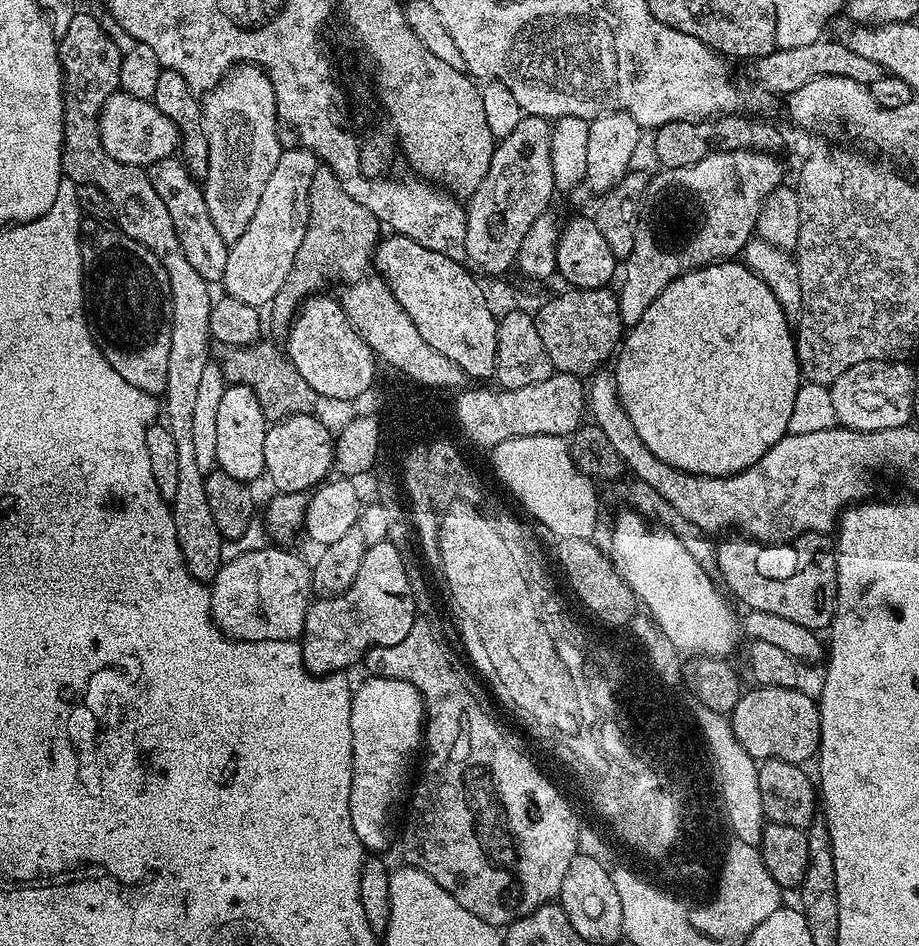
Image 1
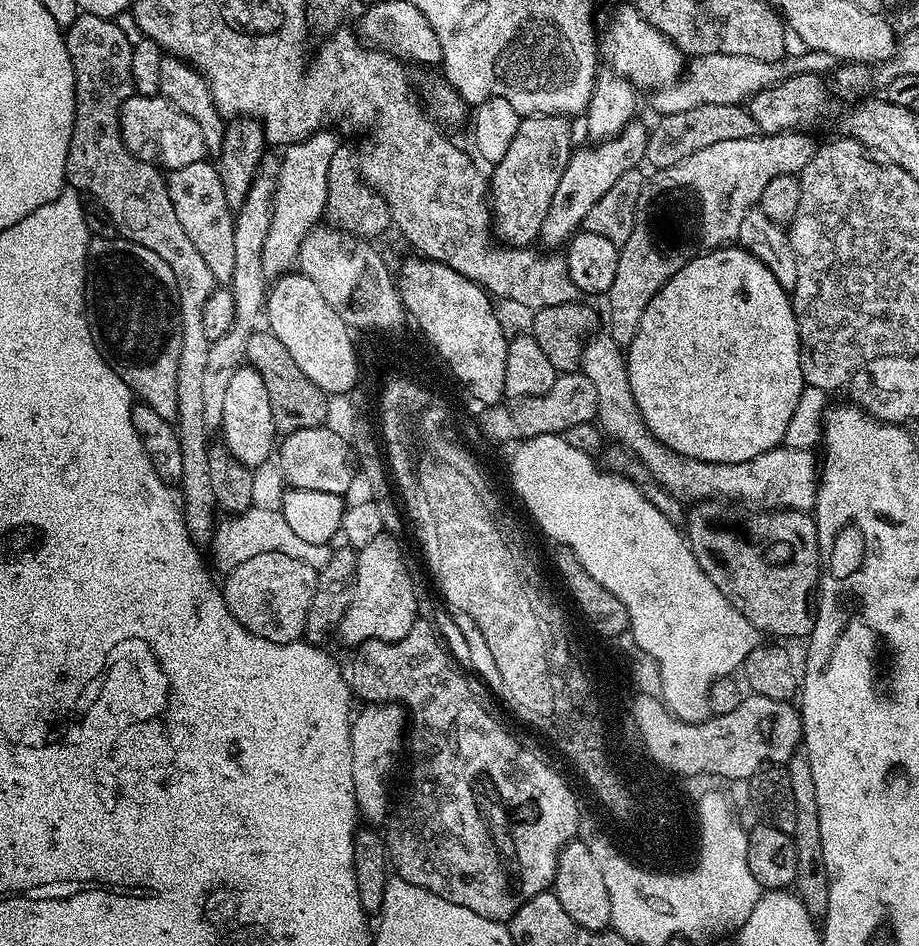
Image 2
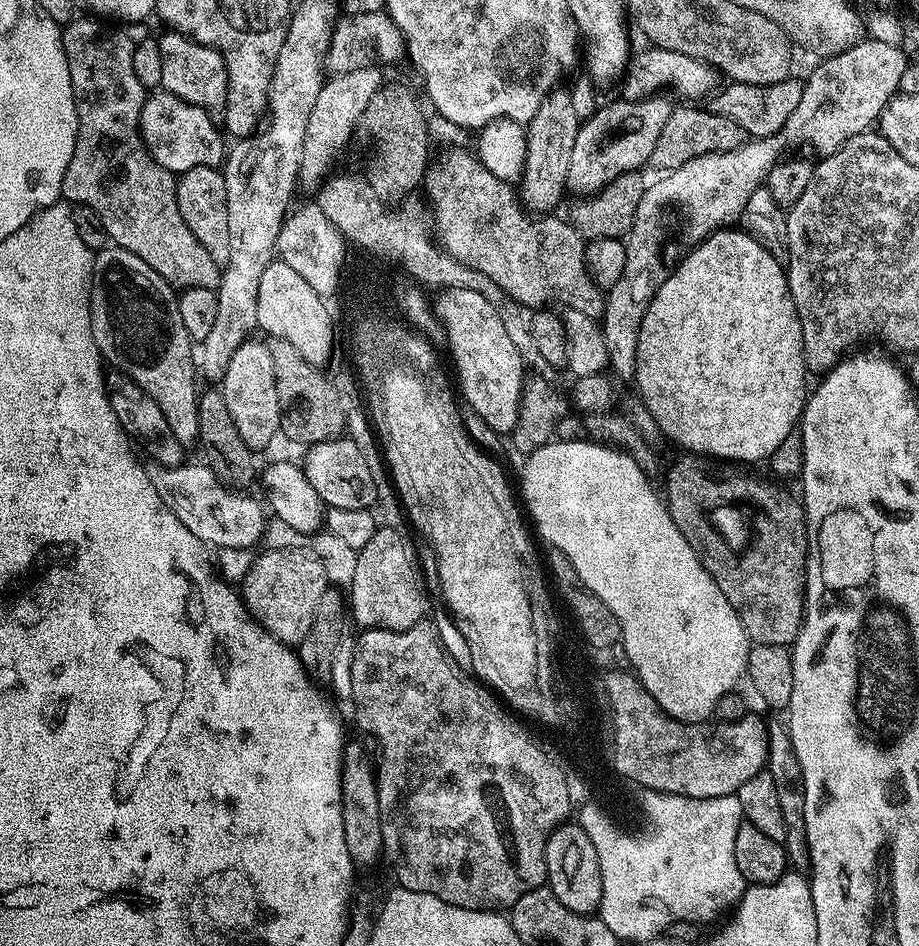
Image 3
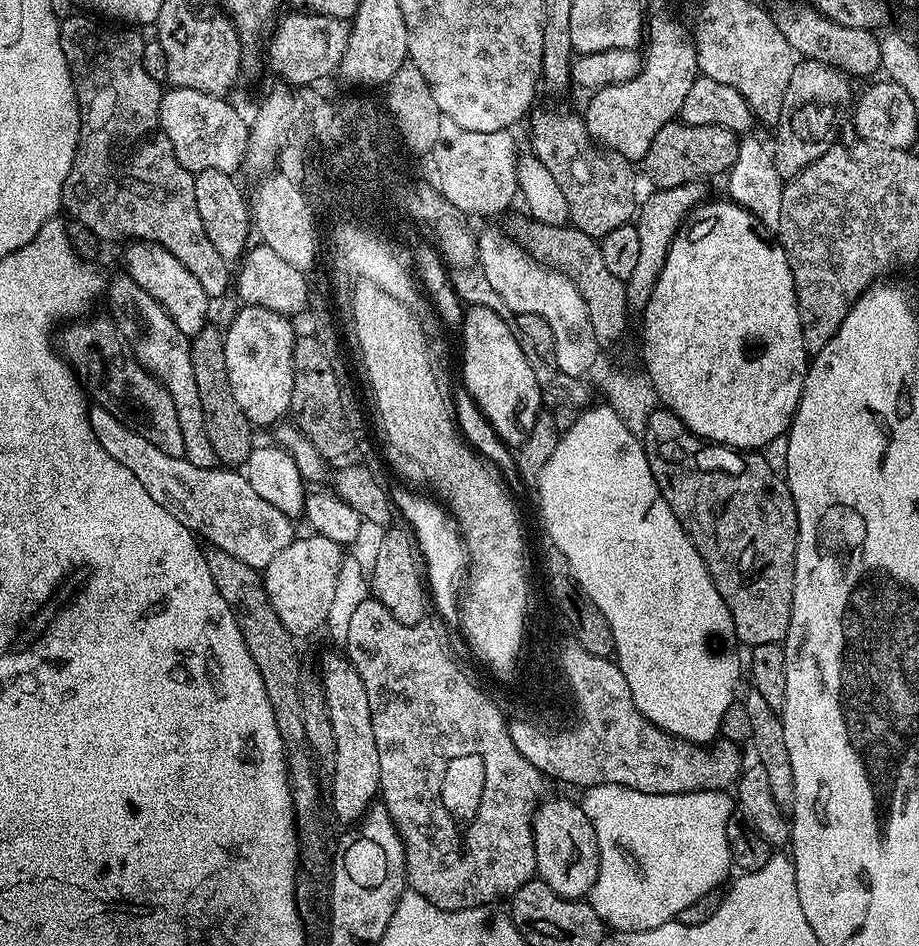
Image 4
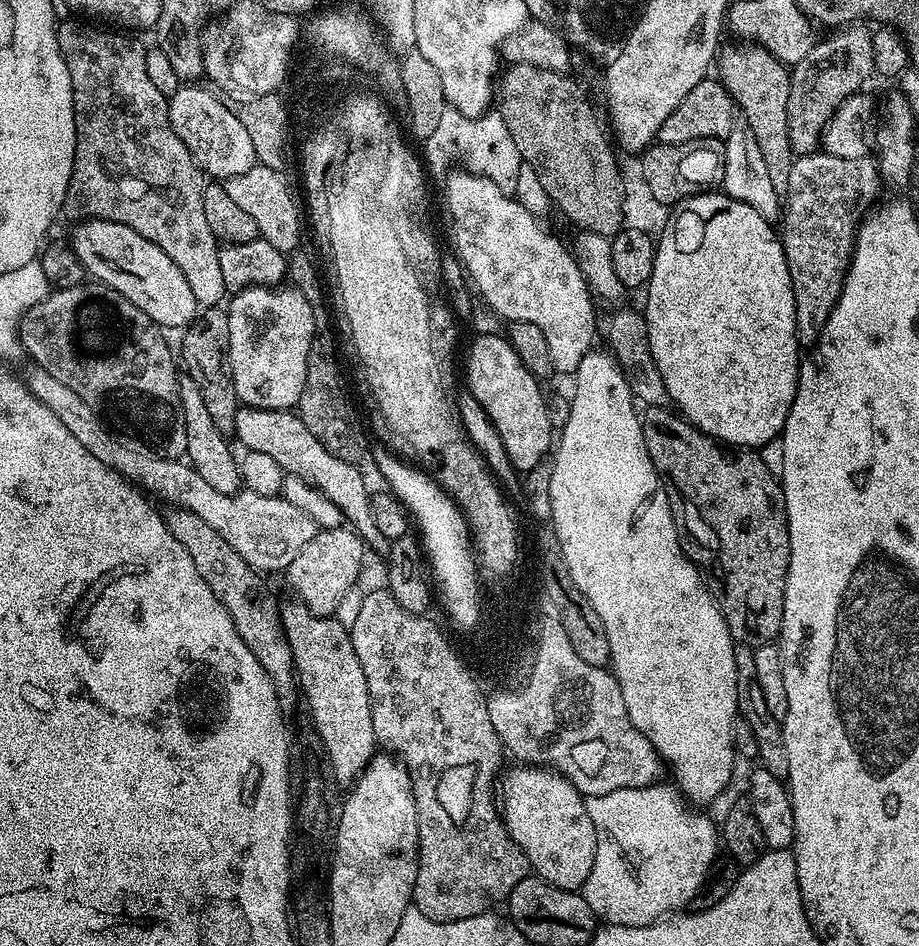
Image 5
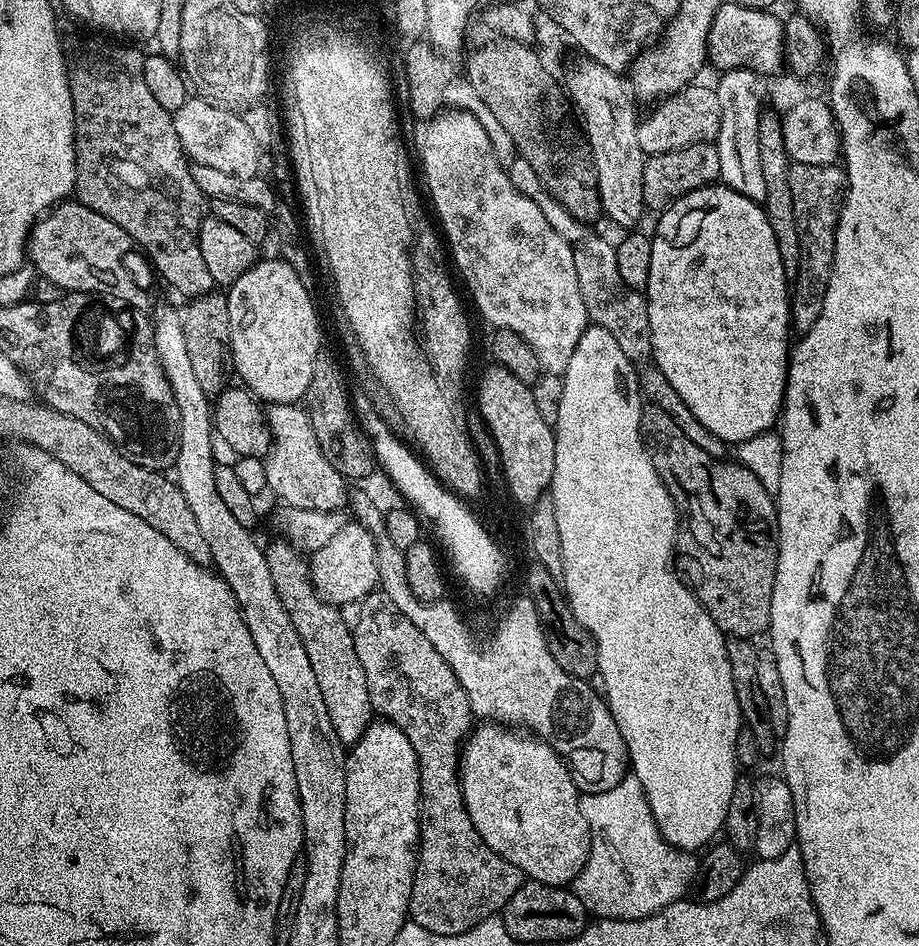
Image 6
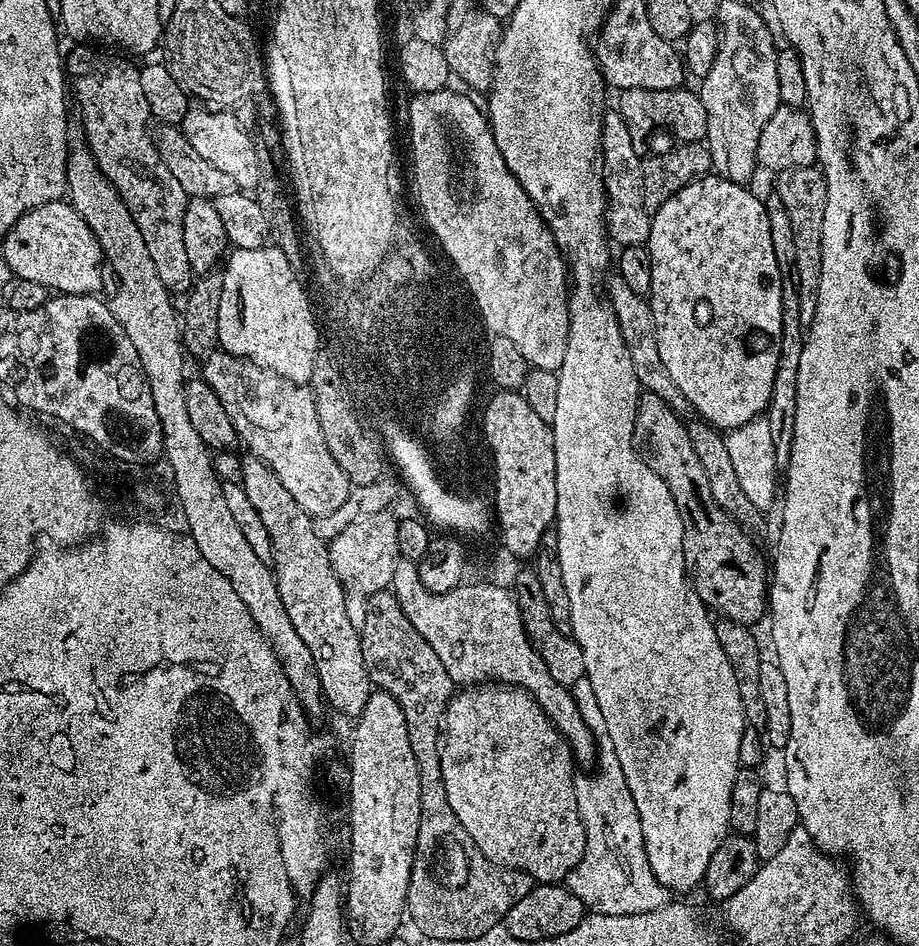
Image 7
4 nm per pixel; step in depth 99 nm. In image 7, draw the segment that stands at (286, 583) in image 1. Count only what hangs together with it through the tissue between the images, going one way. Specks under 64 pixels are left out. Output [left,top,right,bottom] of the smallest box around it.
[328,511,402,597]

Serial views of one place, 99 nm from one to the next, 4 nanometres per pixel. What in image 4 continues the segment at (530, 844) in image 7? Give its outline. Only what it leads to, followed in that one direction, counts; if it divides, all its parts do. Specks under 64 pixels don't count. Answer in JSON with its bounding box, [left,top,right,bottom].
[532,799,600,900]

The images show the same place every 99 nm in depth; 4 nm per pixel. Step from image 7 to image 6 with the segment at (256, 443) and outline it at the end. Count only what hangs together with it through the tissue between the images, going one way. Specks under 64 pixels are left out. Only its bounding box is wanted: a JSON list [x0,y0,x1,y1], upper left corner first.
[263,403,346,511]

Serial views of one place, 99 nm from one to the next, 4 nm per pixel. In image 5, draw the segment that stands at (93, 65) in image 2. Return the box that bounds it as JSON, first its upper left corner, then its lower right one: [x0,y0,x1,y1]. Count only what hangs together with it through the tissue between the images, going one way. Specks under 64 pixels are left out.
[56,18,226,302]

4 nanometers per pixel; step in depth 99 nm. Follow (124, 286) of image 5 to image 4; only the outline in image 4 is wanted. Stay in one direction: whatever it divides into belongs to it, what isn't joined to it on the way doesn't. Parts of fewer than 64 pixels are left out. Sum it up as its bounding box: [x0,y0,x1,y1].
[123,242,210,336]

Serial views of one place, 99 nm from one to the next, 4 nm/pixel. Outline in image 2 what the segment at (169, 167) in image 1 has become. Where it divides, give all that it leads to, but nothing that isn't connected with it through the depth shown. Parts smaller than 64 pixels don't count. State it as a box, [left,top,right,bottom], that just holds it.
[166,159,234,286]

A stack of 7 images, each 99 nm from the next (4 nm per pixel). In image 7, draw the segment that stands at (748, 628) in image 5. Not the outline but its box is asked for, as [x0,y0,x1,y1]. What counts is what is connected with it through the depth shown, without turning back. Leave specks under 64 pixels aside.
[632,391,770,626]

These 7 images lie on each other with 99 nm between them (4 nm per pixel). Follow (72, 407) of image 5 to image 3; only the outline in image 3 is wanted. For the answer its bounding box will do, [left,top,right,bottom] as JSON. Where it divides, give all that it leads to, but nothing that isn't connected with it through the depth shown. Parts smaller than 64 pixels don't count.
[148,463,267,549]

